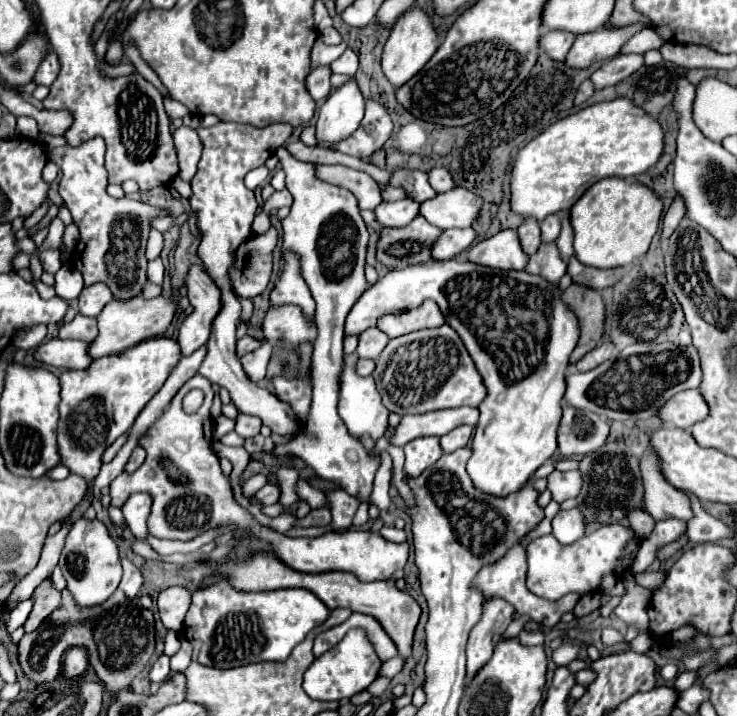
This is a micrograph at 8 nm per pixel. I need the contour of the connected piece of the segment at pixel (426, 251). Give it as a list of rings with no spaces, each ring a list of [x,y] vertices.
[[[416,216],[404,228],[384,228],[376,256],[388,268],[424,262],[430,258],[430,250],[442,232],[442,228],[430,224],[424,216]]]

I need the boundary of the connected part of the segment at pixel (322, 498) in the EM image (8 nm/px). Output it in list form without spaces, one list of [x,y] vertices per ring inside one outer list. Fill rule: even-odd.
[[[298,478],[296,492],[304,499],[312,510],[328,506],[326,495],[319,489],[311,487],[304,479]]]

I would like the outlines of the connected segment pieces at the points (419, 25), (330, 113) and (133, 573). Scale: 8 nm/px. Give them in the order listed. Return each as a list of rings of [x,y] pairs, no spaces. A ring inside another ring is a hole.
[[[410,8],[396,22],[396,26],[392,28],[392,34],[384,46],[384,52],[382,52],[384,76],[396,86],[404,86],[412,76],[416,76],[424,68],[424,64],[432,58],[432,54],[436,50],[438,50],[438,34],[434,32],[430,18],[422,10]]]
[[[348,80],[340,88],[332,90],[318,114],[318,142],[338,142],[350,136],[364,116],[364,104],[366,100],[358,90],[356,80]]]
[[[122,560],[122,568],[124,568],[124,576],[120,582],[120,588],[126,592],[126,596],[134,598],[142,586],[142,574],[140,570],[130,562],[130,560]]]

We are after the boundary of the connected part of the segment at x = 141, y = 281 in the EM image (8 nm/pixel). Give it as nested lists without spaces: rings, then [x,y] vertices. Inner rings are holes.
[[[92,138],[82,146],[62,146],[48,150],[48,158],[60,166],[62,182],[60,194],[72,212],[74,222],[80,228],[80,244],[76,246],[70,264],[82,272],[84,284],[94,282],[110,284],[114,298],[126,300],[140,296],[146,284],[146,242],[152,218],[164,218],[170,212],[166,208],[156,208],[138,200],[114,198],[106,192],[108,172],[104,168],[104,140]]]

